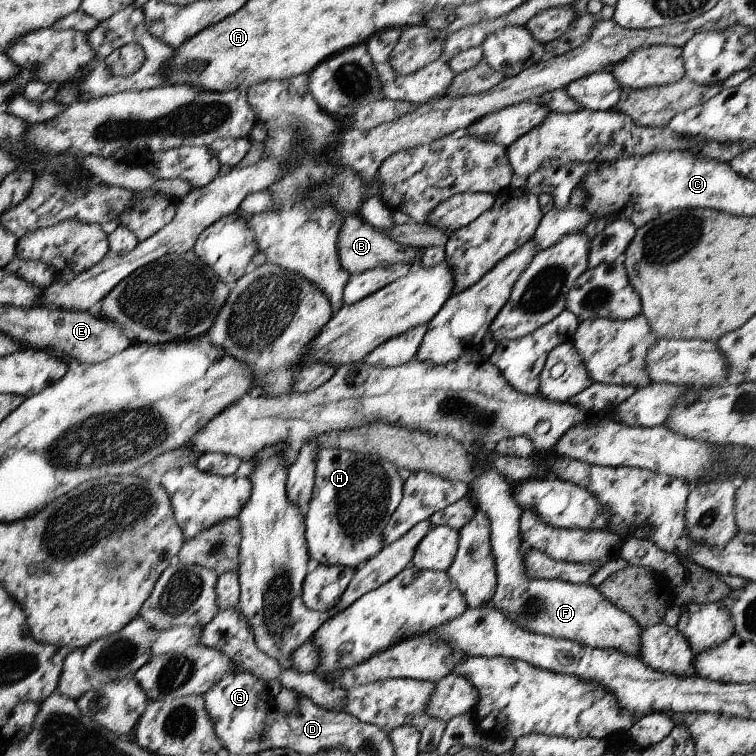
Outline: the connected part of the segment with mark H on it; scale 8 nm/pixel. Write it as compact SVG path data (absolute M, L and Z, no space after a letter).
M339 448L320 449L312 497L305 513L310 559L328 566L358 569L384 548L382 532L402 501L403 482L392 462Z

